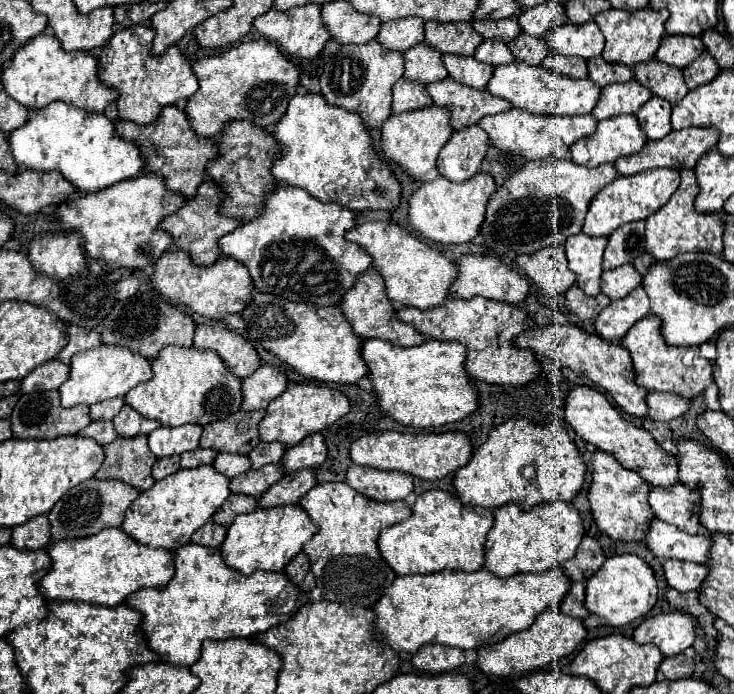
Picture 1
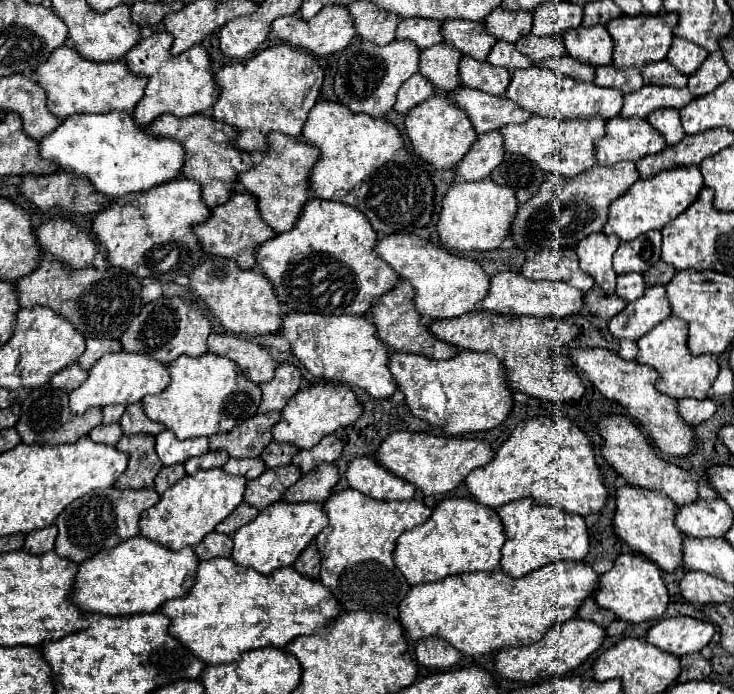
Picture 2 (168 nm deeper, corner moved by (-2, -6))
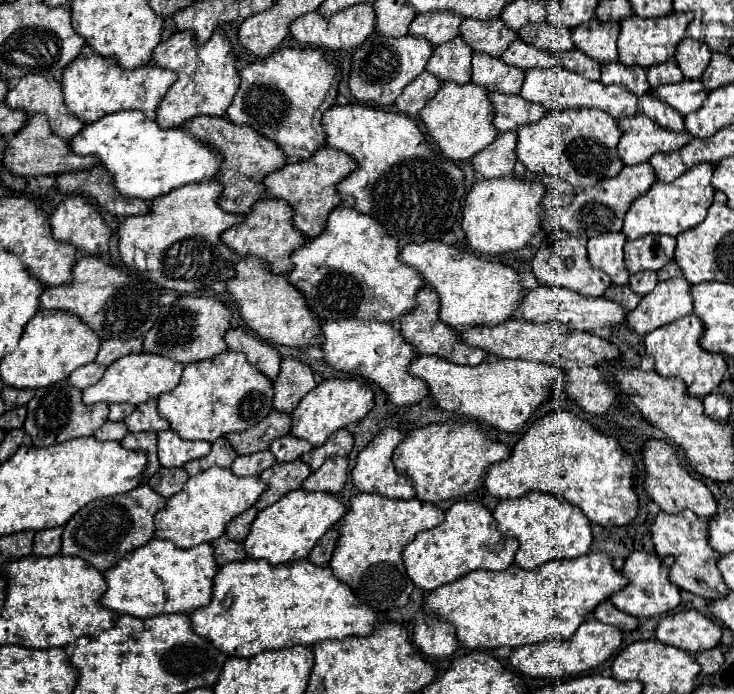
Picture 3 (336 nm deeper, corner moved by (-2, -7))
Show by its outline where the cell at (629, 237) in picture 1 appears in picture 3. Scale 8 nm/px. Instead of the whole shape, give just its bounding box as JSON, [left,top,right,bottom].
[624,234,674,274]

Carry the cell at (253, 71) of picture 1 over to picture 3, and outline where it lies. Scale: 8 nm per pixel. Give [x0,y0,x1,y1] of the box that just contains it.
[226,48,336,162]

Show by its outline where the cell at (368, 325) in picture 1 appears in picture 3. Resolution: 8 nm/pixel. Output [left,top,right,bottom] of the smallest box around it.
[398,286,486,366]

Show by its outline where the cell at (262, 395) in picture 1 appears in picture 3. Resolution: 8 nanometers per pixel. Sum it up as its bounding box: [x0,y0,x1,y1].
[272,360,316,412]

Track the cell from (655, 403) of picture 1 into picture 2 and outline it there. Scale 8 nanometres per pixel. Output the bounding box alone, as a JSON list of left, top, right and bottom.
[678,399,716,425]

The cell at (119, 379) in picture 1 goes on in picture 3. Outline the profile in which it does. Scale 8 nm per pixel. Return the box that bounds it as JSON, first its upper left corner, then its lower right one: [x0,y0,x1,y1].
[82,352,184,406]

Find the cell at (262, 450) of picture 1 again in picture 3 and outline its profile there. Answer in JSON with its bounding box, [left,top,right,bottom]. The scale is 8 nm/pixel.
[270,436,312,462]

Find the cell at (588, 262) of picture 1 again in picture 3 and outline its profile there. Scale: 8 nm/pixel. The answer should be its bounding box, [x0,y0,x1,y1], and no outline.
[588,232,628,286]

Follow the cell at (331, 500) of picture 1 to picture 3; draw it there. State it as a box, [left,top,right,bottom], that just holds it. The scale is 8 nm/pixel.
[332,494,444,612]

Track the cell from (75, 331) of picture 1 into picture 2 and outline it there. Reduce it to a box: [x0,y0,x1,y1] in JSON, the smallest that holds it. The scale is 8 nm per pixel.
[78,339,122,371]

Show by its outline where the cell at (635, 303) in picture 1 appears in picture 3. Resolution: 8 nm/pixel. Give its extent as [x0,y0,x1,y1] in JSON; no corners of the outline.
[626,278,692,336]

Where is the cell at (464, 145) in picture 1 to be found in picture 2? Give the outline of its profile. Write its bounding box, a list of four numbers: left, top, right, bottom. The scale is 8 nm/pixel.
[458,131,504,181]

